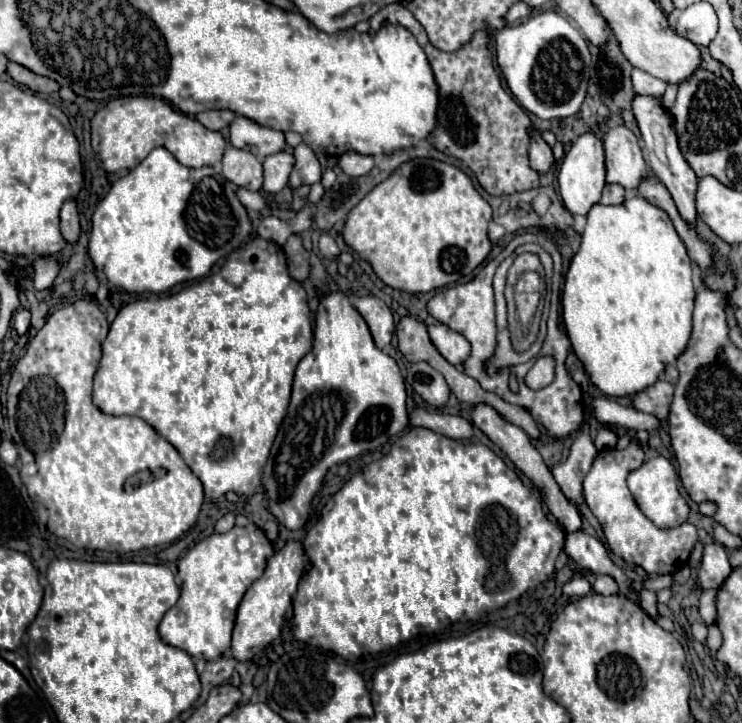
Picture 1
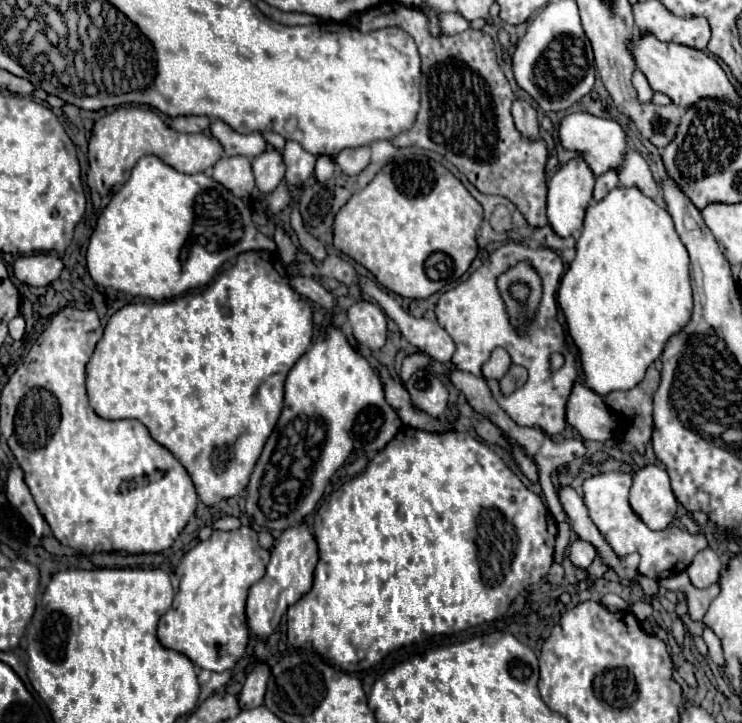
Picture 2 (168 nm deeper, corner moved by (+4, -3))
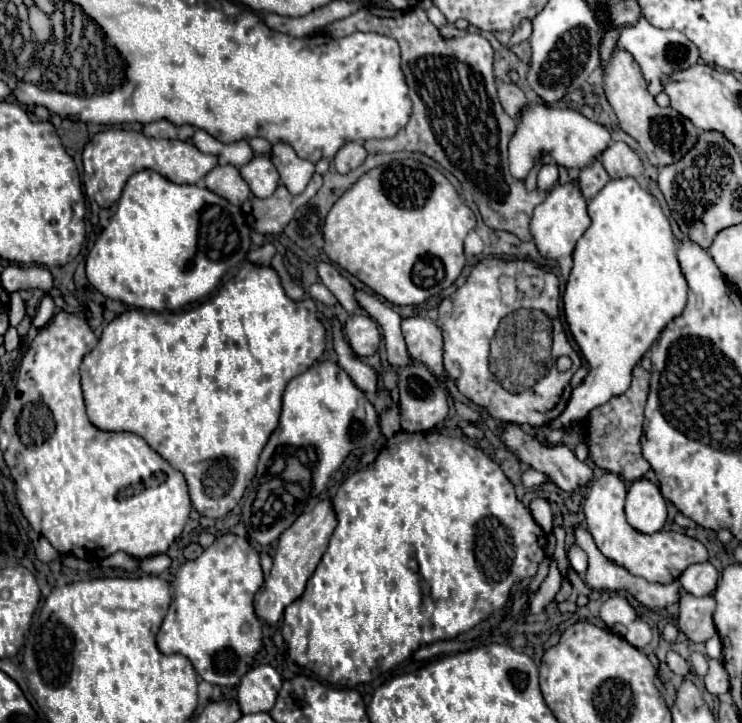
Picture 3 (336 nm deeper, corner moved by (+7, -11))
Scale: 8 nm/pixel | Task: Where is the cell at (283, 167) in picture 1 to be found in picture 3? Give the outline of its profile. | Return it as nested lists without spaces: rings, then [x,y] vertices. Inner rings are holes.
[[[254,156],[246,166],[240,168],[240,176],[258,198],[272,196],[278,186],[278,170],[268,156]]]

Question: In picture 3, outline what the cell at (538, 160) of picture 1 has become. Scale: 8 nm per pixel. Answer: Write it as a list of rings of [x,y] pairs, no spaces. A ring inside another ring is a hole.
[[[498,82],[498,100],[510,116],[518,116],[528,104],[524,92],[514,82]]]

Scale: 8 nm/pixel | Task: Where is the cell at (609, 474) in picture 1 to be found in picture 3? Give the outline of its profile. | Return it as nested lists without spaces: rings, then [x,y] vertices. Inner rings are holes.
[[[604,474],[602,478],[594,480],[586,502],[584,502],[584,516],[588,524],[588,532],[592,534],[598,550],[614,564],[626,568],[634,576],[642,576],[648,582],[668,584],[676,580],[688,566],[700,564],[708,560],[708,550],[702,542],[688,538],[686,534],[678,532],[656,532],[656,534],[642,534],[634,530],[624,516],[624,498],[626,486],[616,474]]]

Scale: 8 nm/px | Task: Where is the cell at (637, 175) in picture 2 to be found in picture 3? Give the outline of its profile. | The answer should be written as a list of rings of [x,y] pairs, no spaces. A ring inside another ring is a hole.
[[[610,142],[608,148],[598,156],[610,178],[640,178],[642,162],[624,142]]]

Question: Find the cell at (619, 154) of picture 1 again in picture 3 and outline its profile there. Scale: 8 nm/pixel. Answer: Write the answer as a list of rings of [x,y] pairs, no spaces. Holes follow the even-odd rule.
[[[528,104],[518,118],[516,132],[510,138],[508,152],[510,152],[510,172],[516,180],[526,180],[530,168],[536,164],[536,154],[550,154],[550,158],[558,166],[566,168],[584,168],[588,166],[600,152],[604,152],[610,144],[610,132],[580,112],[570,108],[556,108],[548,104]]]

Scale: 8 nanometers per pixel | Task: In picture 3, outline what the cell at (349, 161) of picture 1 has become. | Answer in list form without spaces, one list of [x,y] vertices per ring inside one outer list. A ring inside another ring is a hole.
[[[350,142],[350,144],[344,144],[338,152],[336,152],[336,158],[334,158],[334,164],[336,164],[336,170],[340,174],[346,174],[354,168],[358,168],[362,162],[366,160],[366,150],[360,142]]]

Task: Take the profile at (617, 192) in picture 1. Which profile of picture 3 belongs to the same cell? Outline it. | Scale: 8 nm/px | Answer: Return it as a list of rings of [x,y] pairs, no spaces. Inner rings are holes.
[[[594,160],[590,166],[582,168],[580,170],[580,176],[578,176],[578,186],[584,194],[586,200],[594,198],[602,188],[604,184],[610,180],[610,176],[606,174],[606,170],[602,168],[602,164],[598,160]]]

